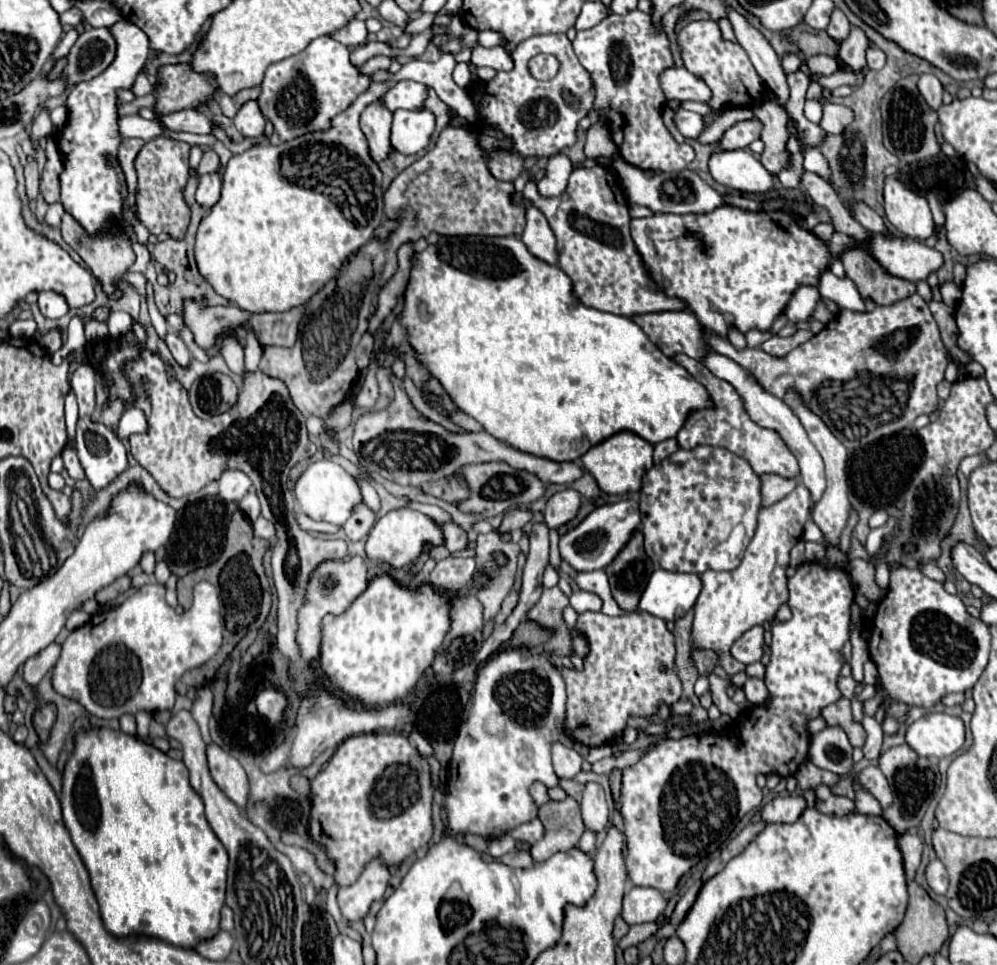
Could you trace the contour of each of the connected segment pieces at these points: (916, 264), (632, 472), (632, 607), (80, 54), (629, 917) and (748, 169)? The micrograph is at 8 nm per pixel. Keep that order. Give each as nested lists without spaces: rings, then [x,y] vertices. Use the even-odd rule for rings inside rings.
[[[870,235],[868,249],[890,275],[918,283],[928,279],[932,271],[938,271],[944,263],[942,255],[924,245],[922,241],[910,237],[888,237],[888,235]]]
[[[620,431],[604,439],[598,445],[592,445],[582,457],[584,467],[594,475],[598,487],[610,495],[624,495],[640,489],[640,479],[648,467],[652,467],[652,445],[638,437],[632,431]]]
[[[636,529],[624,549],[606,567],[612,597],[624,611],[636,611],[644,587],[652,575],[652,561],[644,553],[644,535]]]
[[[88,29],[80,33],[68,53],[64,75],[68,85],[88,81],[100,75],[116,55],[116,41],[108,29]]]
[[[632,887],[622,902],[621,917],[628,925],[656,921],[666,909],[664,895],[654,887]]]
[[[722,151],[710,157],[710,175],[720,185],[744,193],[768,193],[774,189],[774,177],[748,151]]]

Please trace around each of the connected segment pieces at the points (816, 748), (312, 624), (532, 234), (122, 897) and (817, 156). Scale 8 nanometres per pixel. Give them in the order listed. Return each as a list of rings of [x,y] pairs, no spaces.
[[[826,727],[824,731],[812,735],[810,743],[810,761],[826,771],[832,771],[840,777],[850,775],[852,761],[852,745],[840,727]]]
[[[352,555],[348,559],[322,561],[310,573],[310,579],[306,585],[304,605],[298,611],[298,631],[296,631],[298,651],[304,659],[308,659],[310,663],[314,663],[318,659],[318,653],[320,653],[320,619],[326,613],[338,615],[340,611],[344,611],[344,607],[348,607],[348,603],[352,603],[352,599],[356,599],[356,595],[360,595],[360,591],[364,591],[366,585],[368,585],[366,563],[358,555]]]
[[[530,207],[526,213],[526,229],[522,233],[522,241],[534,257],[538,257],[550,265],[558,263],[554,233],[552,233],[544,213],[538,207]]]
[[[86,727],[76,733],[74,737],[74,751],[66,761],[64,773],[62,773],[62,793],[60,793],[60,805],[62,805],[62,819],[66,829],[72,835],[72,843],[76,845],[92,881],[92,889],[96,893],[100,915],[104,921],[104,927],[116,935],[116,937],[128,937],[128,935],[148,935],[158,937],[166,943],[180,945],[186,949],[192,949],[198,941],[208,939],[216,935],[220,927],[220,909],[224,907],[224,891],[226,891],[226,867],[228,867],[228,853],[220,839],[216,839],[214,831],[210,829],[206,815],[204,815],[204,803],[200,795],[190,787],[188,781],[188,769],[182,761],[170,759],[166,753],[156,749],[154,745],[148,745],[144,741],[138,741],[134,735],[128,735],[124,731],[108,729],[108,727]]]
[[[816,147],[804,151],[804,169],[824,175],[824,179],[828,179],[828,163],[824,163],[824,155]]]

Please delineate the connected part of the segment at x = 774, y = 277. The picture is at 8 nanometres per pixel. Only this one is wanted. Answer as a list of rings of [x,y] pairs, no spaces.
[[[724,205],[724,207],[718,207],[716,211],[712,213],[706,213],[706,215],[672,215],[672,213],[654,213],[652,217],[644,217],[644,219],[632,219],[632,239],[636,243],[636,249],[640,251],[642,259],[644,259],[644,265],[650,273],[650,277],[658,283],[658,287],[668,295],[668,297],[680,297],[682,301],[686,301],[688,309],[694,311],[694,315],[698,317],[700,325],[706,329],[706,331],[712,331],[716,335],[722,335],[726,337],[728,335],[728,329],[730,327],[738,327],[742,333],[746,333],[748,329],[770,329],[774,319],[784,311],[786,303],[790,301],[792,293],[802,285],[818,285],[820,281],[820,275],[822,271],[826,271],[830,267],[830,253],[840,257],[840,251],[844,251],[844,247],[852,247],[852,239],[848,239],[848,235],[842,235],[842,233],[834,233],[834,237],[830,239],[830,243],[824,243],[822,239],[818,239],[816,235],[812,235],[810,231],[802,229],[798,225],[798,219],[796,217],[790,217],[782,211],[776,211],[776,213],[766,213],[766,211],[758,211],[758,213],[750,213],[750,211],[744,211],[744,209],[738,209],[738,207],[732,207],[732,205]]]

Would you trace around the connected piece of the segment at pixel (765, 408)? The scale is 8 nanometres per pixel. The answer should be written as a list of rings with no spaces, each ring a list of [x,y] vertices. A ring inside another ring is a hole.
[[[708,353],[706,359],[704,359],[704,365],[720,379],[732,383],[736,387],[736,391],[742,395],[744,399],[744,405],[746,405],[746,411],[750,415],[750,419],[754,423],[758,423],[760,427],[768,427],[768,429],[774,429],[780,433],[780,437],[784,439],[784,443],[790,447],[790,451],[794,453],[794,457],[798,459],[800,463],[800,481],[808,487],[810,491],[810,497],[812,497],[812,507],[810,507],[810,513],[814,509],[814,505],[820,501],[820,497],[824,495],[824,489],[826,489],[826,475],[824,475],[824,461],[820,457],[820,453],[816,451],[816,447],[812,445],[812,441],[808,439],[804,427],[800,427],[800,421],[796,419],[796,415],[792,415],[792,411],[788,411],[786,403],[770,393],[766,393],[758,383],[756,379],[752,379],[752,375],[748,375],[748,371],[744,371],[738,363],[734,363],[732,359],[724,357],[724,355],[718,355],[718,353]]]

